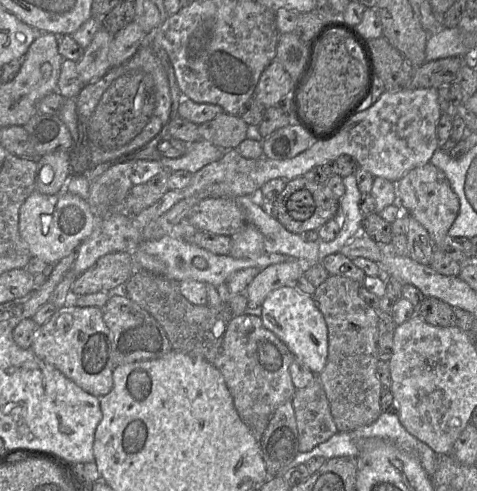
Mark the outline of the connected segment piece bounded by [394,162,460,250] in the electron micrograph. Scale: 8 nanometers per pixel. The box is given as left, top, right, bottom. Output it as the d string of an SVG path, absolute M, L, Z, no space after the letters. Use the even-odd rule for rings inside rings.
M429 162L423 166L417 167L417 168L409 171L405 176L403 176L400 180L398 180L397 182L394 182L394 183L396 184L396 195L397 195L397 202L399 204L399 206L403 209L404 212L408 213L411 217L413 217L415 220L417 220L427 230L431 240L433 241L434 250L435 250L435 243L446 242L447 237L448 237L448 231L449 231L450 227L452 226L452 224L454 223L455 219L457 218L459 209L460 209L459 199L458 199L457 195L455 194L455 192L453 191L446 175L439 168L437 168L431 162Z

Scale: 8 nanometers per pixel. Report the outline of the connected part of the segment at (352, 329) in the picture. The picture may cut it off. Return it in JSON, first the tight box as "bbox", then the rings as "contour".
{"bbox":[313,275,383,432],"contour":[[[329,275],[316,287],[313,299],[322,312],[328,327],[328,356],[325,368],[318,375],[328,398],[331,414],[339,432],[351,432],[375,422],[381,411],[383,386],[377,376],[378,312],[372,309],[360,296],[362,284],[350,278]]]}

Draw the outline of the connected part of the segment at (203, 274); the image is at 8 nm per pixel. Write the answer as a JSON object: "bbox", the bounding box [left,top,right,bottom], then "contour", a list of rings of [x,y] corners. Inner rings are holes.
{"bbox":[138,235,299,288],"contour":[[[169,235],[157,240],[144,241],[140,243],[138,250],[160,258],[166,265],[164,275],[169,279],[175,279],[179,282],[184,280],[194,280],[212,284],[216,288],[225,284],[232,274],[241,269],[257,267],[263,270],[272,264],[299,259],[289,255],[267,251],[250,258],[234,258],[229,255],[217,255],[204,248],[189,243],[187,240],[176,239]]]}

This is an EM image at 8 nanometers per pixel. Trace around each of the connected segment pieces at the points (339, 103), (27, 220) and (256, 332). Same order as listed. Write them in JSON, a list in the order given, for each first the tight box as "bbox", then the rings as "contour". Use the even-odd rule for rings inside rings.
[{"bbox":[298,28,368,134],"contour":[[[339,28],[325,33],[314,51],[313,71],[298,94],[301,117],[321,134],[333,132],[342,117],[364,99],[368,92],[368,71],[350,55],[346,45],[348,38],[349,35]]]},{"bbox":[18,190,103,266],"contour":[[[34,190],[19,210],[18,229],[32,257],[54,266],[86,240],[103,218],[94,214],[86,199],[65,190],[46,195]]]},{"bbox":[214,314,296,438],"contour":[[[243,314],[228,322],[214,365],[225,379],[239,416],[258,438],[275,410],[296,391],[290,374],[294,357],[287,345],[264,326],[261,316]]]}]

